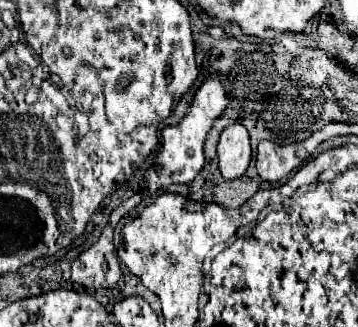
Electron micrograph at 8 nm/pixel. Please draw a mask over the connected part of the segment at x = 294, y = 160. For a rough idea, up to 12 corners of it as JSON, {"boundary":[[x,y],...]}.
{"boundary":[[324,130],[298,144],[260,142],[256,168],[278,182],[302,166],[326,138]]}

